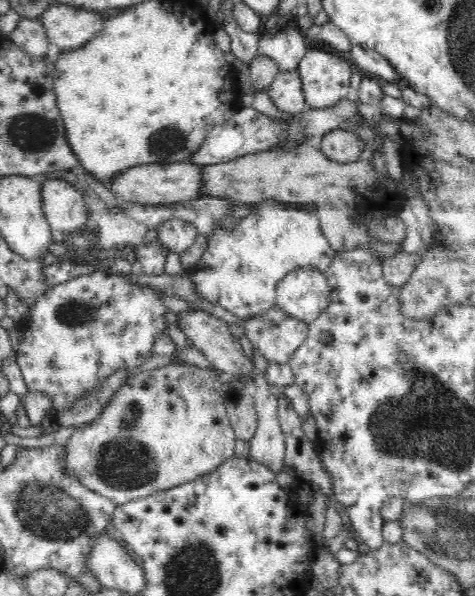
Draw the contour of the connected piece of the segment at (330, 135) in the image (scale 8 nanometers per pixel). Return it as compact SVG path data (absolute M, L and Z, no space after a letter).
M342 128L329 130L317 144L329 160L343 164L357 162L361 152L367 148L353 131Z

